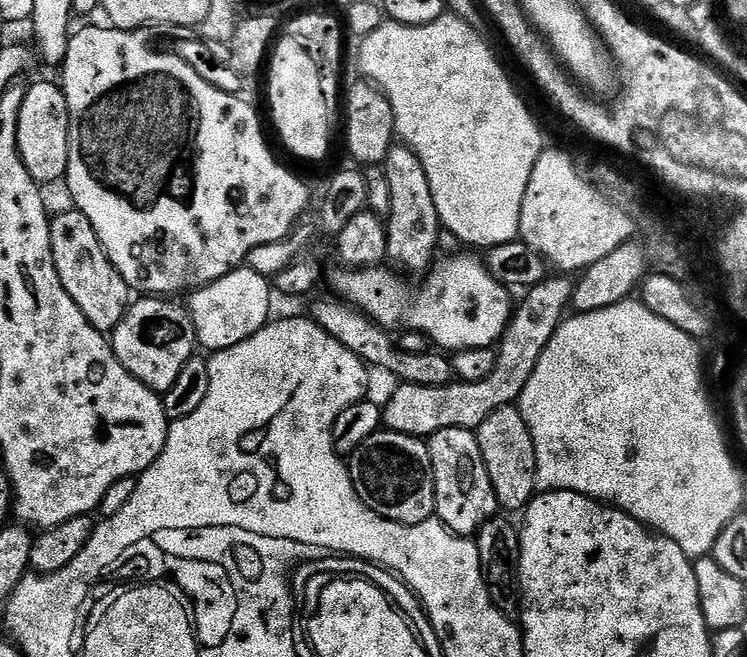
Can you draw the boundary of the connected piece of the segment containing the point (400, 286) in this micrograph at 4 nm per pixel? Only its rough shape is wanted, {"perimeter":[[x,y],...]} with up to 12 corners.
{"perimeter":[[437,259],[417,288],[337,267],[345,305],[455,354],[492,348],[513,293],[483,259]]}

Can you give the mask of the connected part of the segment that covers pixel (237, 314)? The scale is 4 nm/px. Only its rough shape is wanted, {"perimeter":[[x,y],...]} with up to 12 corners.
{"perimeter":[[247,266],[196,289],[197,345],[238,346],[270,323],[274,288]]}

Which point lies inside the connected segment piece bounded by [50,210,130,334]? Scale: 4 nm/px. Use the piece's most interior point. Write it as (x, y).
(85, 269)

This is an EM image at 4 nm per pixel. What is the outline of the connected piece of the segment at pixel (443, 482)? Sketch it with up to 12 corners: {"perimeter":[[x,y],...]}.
{"perimeter":[[471,428],[427,437],[436,515],[475,537],[498,505]]}

